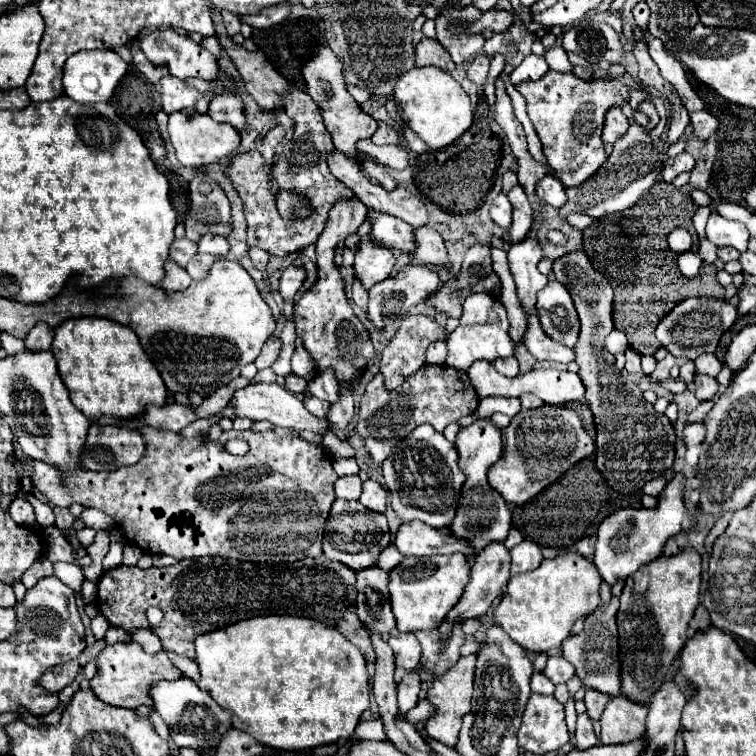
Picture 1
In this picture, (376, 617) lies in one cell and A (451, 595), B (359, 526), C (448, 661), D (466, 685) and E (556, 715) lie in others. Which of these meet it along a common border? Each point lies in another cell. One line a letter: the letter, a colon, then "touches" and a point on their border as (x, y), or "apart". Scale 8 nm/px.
A: touches (390, 603)
B: touches (365, 567)
C: apart
D: apart
E: apart

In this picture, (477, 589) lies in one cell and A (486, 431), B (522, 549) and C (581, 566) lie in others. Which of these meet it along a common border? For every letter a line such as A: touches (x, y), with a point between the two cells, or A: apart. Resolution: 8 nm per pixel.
A: touches (486, 545)
B: touches (510, 562)
C: touches (502, 591)

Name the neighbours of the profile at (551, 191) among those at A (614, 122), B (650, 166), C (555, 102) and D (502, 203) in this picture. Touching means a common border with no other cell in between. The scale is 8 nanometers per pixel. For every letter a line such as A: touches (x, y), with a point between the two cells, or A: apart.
A: apart
B: touches (566, 198)
C: touches (558, 179)
D: apart

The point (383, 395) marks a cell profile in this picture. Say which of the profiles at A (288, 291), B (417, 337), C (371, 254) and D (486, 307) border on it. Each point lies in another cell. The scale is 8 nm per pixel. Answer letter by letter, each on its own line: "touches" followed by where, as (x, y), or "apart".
A: apart
B: touches (385, 384)
C: apart
D: touches (455, 367)

